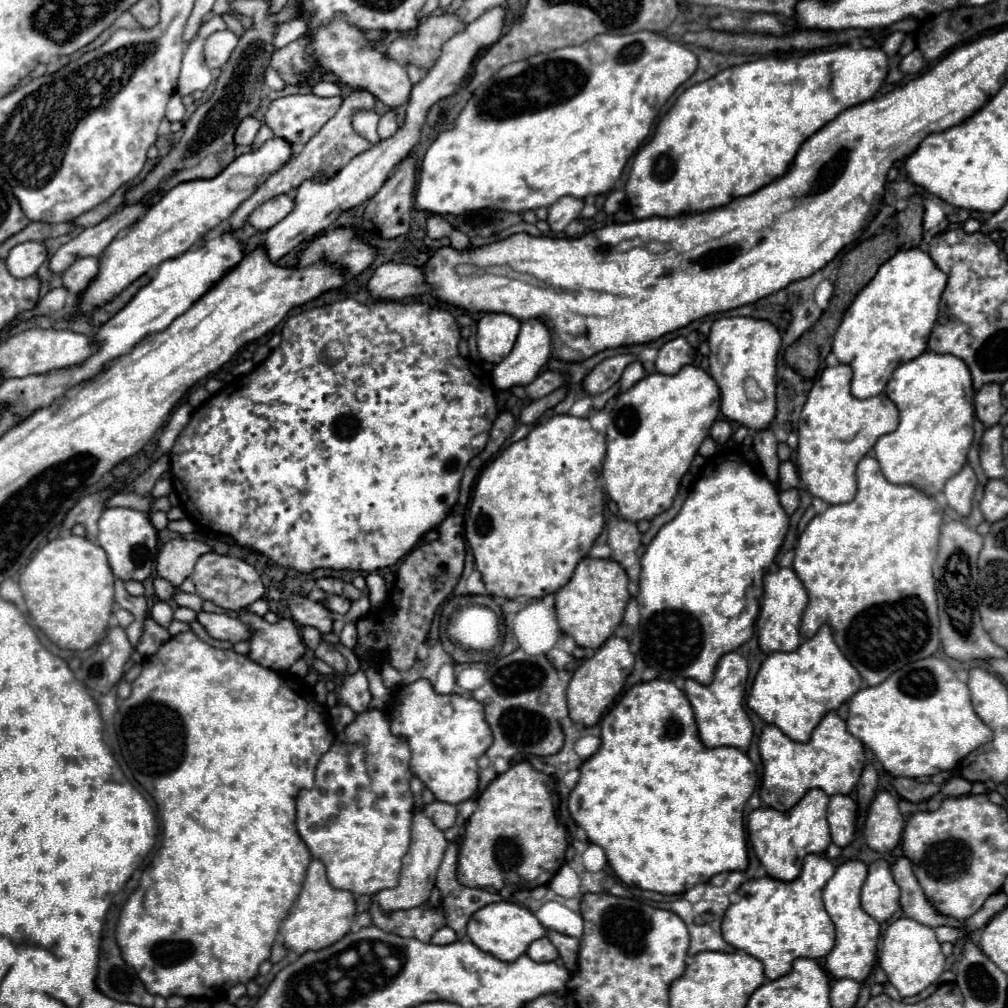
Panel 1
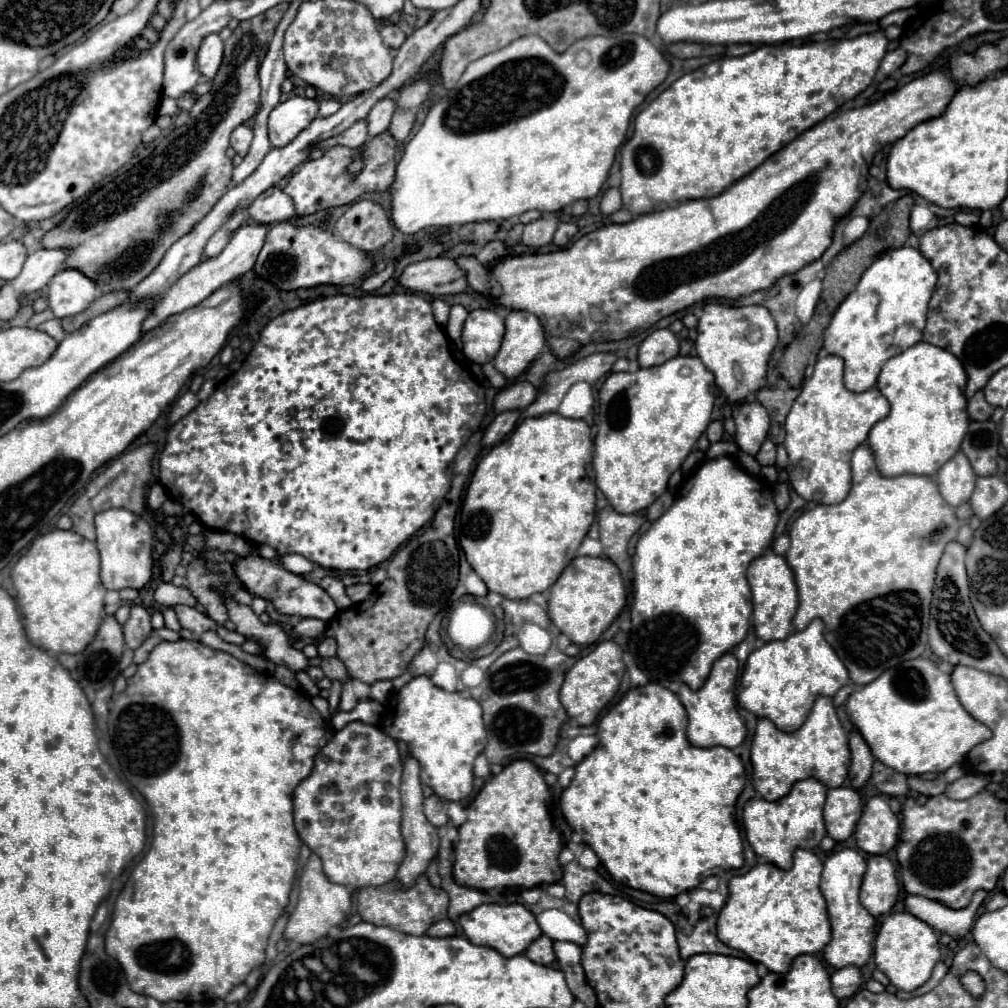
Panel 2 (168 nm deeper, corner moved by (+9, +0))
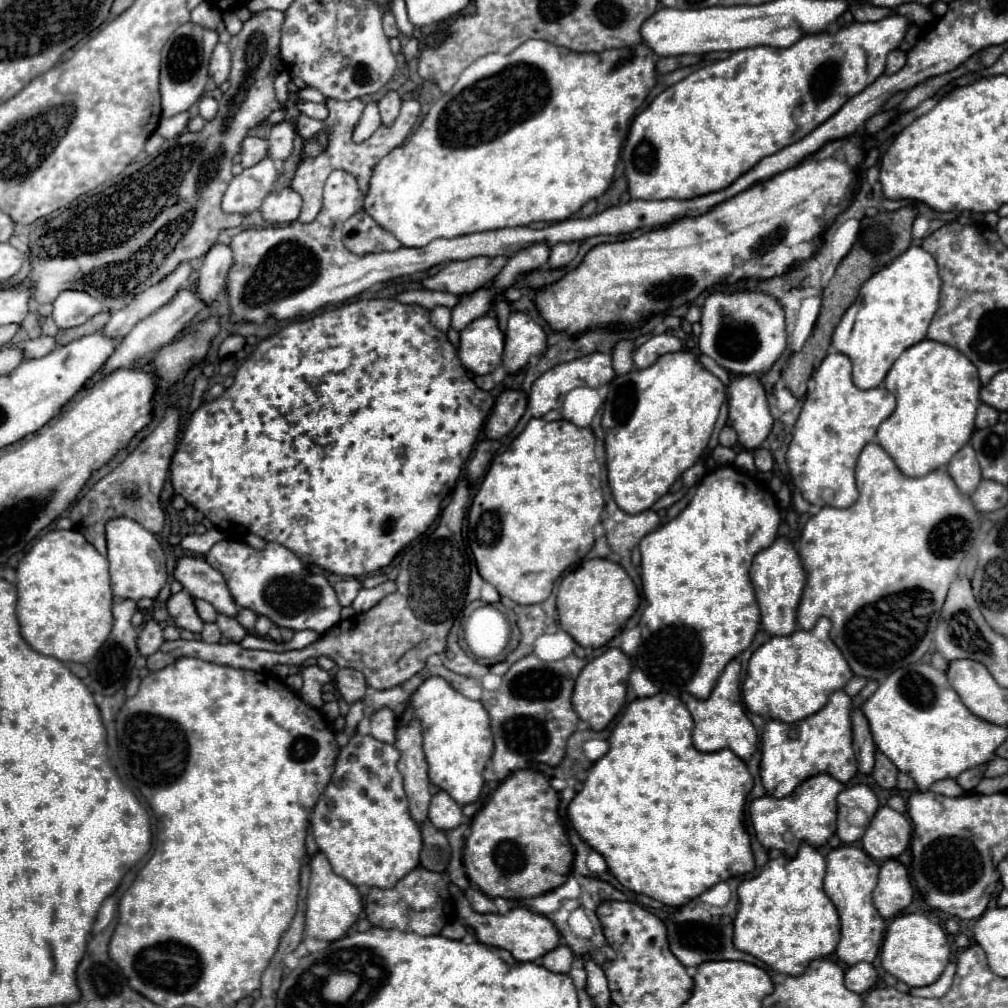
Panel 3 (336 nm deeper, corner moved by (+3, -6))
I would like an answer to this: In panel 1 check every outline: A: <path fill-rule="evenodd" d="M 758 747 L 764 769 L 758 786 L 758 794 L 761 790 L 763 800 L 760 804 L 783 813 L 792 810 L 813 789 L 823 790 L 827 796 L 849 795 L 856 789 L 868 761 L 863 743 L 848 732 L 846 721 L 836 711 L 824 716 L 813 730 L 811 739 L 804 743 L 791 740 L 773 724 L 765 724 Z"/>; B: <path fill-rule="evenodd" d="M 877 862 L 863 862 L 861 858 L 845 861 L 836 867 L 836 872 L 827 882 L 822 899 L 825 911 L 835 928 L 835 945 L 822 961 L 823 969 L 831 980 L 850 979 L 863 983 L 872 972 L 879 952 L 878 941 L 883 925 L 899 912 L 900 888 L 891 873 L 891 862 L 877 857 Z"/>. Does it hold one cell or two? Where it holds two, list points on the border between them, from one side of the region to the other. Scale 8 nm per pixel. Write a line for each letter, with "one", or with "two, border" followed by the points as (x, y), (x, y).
A: one
B: two, border (868, 864), (865, 879), (859, 891), (859, 903), (865, 911), (883, 924)

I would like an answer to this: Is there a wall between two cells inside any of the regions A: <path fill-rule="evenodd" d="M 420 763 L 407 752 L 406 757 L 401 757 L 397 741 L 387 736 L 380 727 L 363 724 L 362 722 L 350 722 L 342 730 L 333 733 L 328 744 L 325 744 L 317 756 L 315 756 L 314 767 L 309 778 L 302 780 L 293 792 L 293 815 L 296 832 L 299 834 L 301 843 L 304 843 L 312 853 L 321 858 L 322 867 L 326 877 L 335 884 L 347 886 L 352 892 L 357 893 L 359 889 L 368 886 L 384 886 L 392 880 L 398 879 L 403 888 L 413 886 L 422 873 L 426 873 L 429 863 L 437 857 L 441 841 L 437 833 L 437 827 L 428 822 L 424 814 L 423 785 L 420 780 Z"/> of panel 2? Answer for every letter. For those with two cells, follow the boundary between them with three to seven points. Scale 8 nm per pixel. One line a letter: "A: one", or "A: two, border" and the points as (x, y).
A: two, border (403, 757), (399, 793), (400, 831), (405, 853), (397, 867), (397, 878)

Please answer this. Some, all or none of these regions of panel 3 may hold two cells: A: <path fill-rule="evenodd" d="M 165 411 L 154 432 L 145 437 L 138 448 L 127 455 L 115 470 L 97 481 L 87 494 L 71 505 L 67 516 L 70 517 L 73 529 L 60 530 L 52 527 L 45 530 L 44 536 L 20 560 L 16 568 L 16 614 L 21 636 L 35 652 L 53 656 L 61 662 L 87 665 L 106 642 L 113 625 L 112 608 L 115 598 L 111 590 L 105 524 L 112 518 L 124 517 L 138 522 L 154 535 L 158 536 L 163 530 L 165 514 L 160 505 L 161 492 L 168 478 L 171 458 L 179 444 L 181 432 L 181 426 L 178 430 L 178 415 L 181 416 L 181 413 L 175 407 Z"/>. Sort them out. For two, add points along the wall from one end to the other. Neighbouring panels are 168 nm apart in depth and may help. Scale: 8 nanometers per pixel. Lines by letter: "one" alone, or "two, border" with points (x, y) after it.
A: two, border (72, 529), (77, 530), (106, 557)

